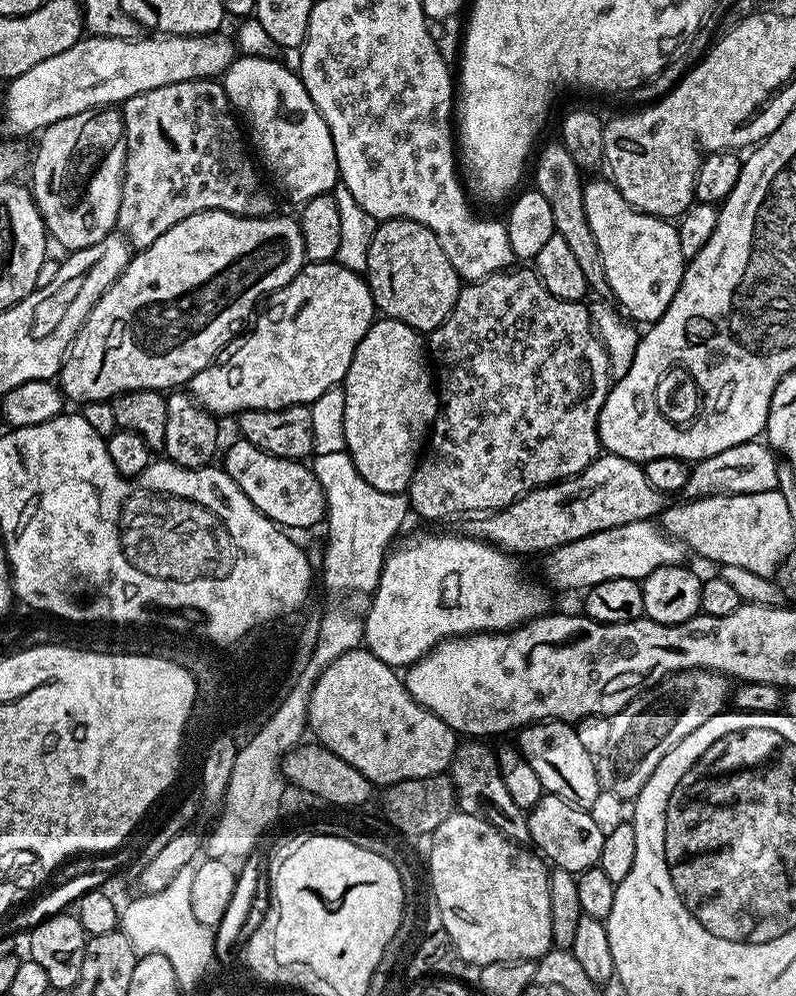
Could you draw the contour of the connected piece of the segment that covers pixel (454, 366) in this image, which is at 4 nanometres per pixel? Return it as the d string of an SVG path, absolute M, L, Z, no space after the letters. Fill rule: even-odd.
M513 266L481 280L465 283L454 302L454 310L450 310L446 322L427 333L426 348L434 365L435 379L438 381L440 412L436 415L436 422L430 429L430 443L421 455L412 475L412 481L408 484L406 495L411 511L415 515L417 512L424 520L448 520L451 516L462 515L463 512L472 512L468 514L494 512L497 508L510 506L536 488L545 488L547 484L557 484L560 480L576 476L601 455L598 418L610 387L608 352L596 335L596 329L592 327L589 305L578 300L554 298L554 294L550 294L550 290L546 290L546 286L540 284L531 267Z

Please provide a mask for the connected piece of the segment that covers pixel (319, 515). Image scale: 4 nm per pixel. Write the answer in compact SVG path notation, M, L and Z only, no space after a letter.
M236 438L225 452L223 449L222 460L223 456L224 473L235 482L238 490L242 490L242 494L246 494L246 498L250 498L253 506L277 526L285 530L312 528L319 520L321 523L325 519L328 507L324 491L307 463L263 452L242 438Z

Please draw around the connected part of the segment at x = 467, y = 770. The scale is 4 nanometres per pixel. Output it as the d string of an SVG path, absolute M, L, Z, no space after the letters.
M468 738L457 743L450 775L459 811L471 816L482 816L486 822L490 822L490 826L498 829L507 840L514 841L518 846L527 845L530 841L530 826L525 809L514 806L514 798L510 798L510 794L502 782L496 753L491 747L488 749L484 744L487 743L476 738Z

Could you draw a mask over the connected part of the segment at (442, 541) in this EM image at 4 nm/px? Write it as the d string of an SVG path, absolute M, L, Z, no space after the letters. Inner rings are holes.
M424 532L421 536L402 540L384 557L380 581L364 618L362 641L363 647L382 658L382 662L391 668L407 669L409 664L420 660L431 648L437 648L442 640L448 640L451 636L471 636L474 632L506 632L538 616L549 615L549 589L543 583L531 584L520 569L521 561L501 548L467 534L435 536L432 532Z

